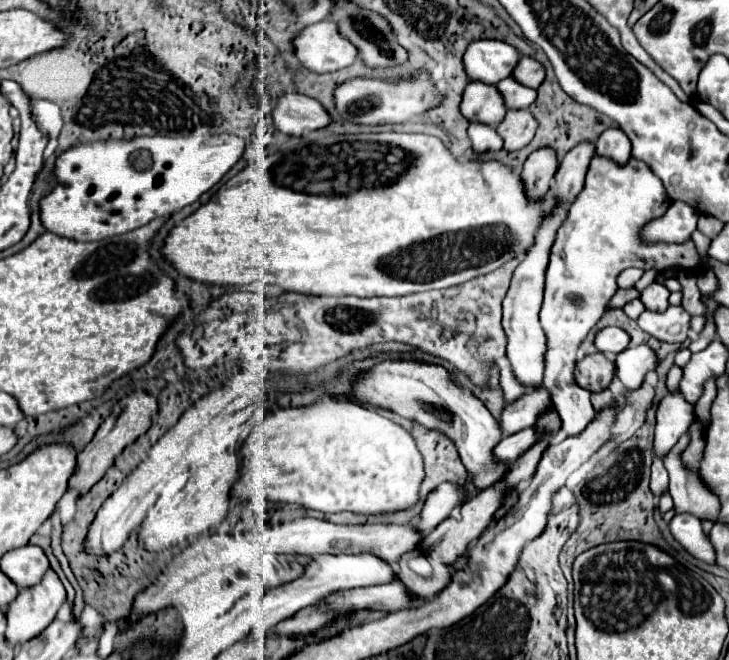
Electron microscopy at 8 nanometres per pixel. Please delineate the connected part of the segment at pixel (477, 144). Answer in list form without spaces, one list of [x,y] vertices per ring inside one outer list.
[[[471,122],[469,138],[473,142],[473,150],[475,152],[487,152],[487,150],[501,150],[503,148],[503,138],[489,124]]]

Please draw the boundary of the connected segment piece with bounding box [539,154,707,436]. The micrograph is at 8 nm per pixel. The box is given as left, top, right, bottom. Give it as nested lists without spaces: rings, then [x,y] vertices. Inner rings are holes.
[[[595,154],[585,188],[571,204],[557,230],[545,272],[545,300],[539,320],[547,338],[543,384],[555,398],[561,430],[567,436],[579,434],[597,414],[591,406],[591,392],[577,384],[573,370],[577,366],[577,348],[599,322],[611,296],[617,292],[617,276],[625,268],[653,268],[657,272],[675,268],[687,270],[689,274],[699,274],[703,272],[703,266],[707,268],[707,262],[699,256],[693,240],[681,244],[647,244],[639,236],[641,228],[653,218],[661,218],[669,204],[671,200],[663,182],[645,162],[629,158],[625,166],[619,166],[617,162]]]

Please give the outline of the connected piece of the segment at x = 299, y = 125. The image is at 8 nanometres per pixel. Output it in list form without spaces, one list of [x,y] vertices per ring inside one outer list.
[[[293,92],[277,98],[273,120],[277,130],[291,136],[301,136],[305,130],[319,130],[333,124],[333,118],[317,100]]]

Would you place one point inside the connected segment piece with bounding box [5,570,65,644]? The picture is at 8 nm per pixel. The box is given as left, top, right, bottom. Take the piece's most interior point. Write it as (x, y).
(35, 609)

